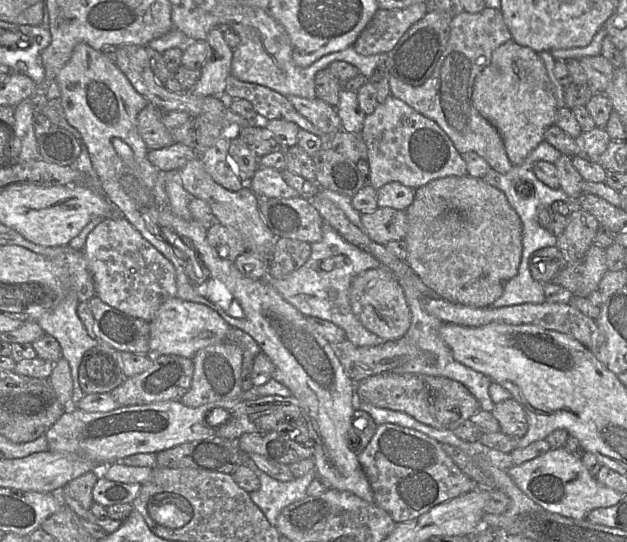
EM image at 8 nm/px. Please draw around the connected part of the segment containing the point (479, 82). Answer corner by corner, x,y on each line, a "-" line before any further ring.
512,39
493,51
490,64
481,71
474,81
472,100
480,115
499,132
506,154
513,166
522,164
528,154
544,141
544,133
555,124
558,111
555,88
543,60
534,50
521,46

